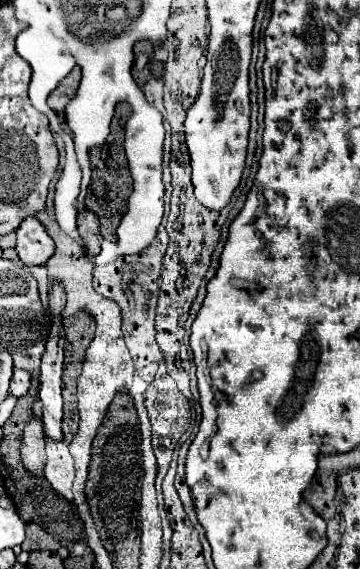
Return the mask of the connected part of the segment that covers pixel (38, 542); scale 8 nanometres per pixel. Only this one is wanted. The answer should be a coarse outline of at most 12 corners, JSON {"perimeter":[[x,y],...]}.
{"perimeter":[[27,525],[23,551],[49,549],[57,551],[61,545],[39,525]]}

